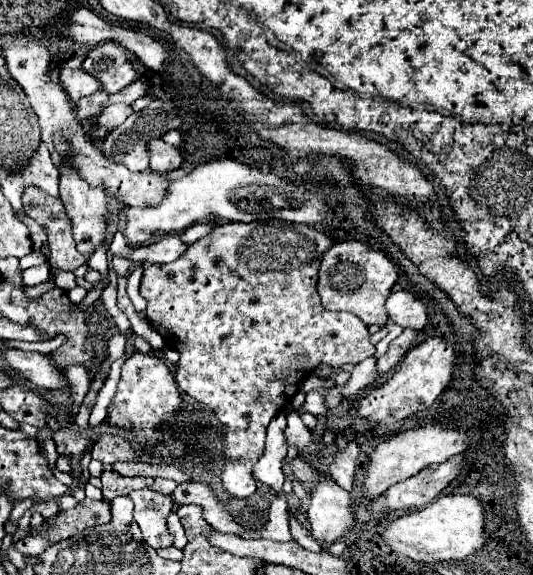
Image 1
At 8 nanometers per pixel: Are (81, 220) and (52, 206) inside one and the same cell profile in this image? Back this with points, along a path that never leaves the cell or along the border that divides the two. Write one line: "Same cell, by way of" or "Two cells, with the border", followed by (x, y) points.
Two cells, with the border (59, 196), (71, 221), (76, 249), (79, 251), (79, 254), (88, 258)

